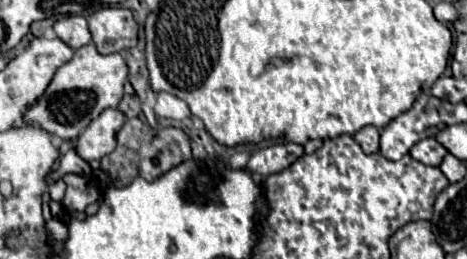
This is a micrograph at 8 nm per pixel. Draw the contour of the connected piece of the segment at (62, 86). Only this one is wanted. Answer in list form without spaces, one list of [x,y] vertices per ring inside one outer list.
[[[93,43],[75,51],[73,59],[57,69],[45,95],[25,113],[27,125],[37,125],[61,139],[73,141],[107,107],[117,107],[127,81],[127,63],[119,53],[101,55]]]

